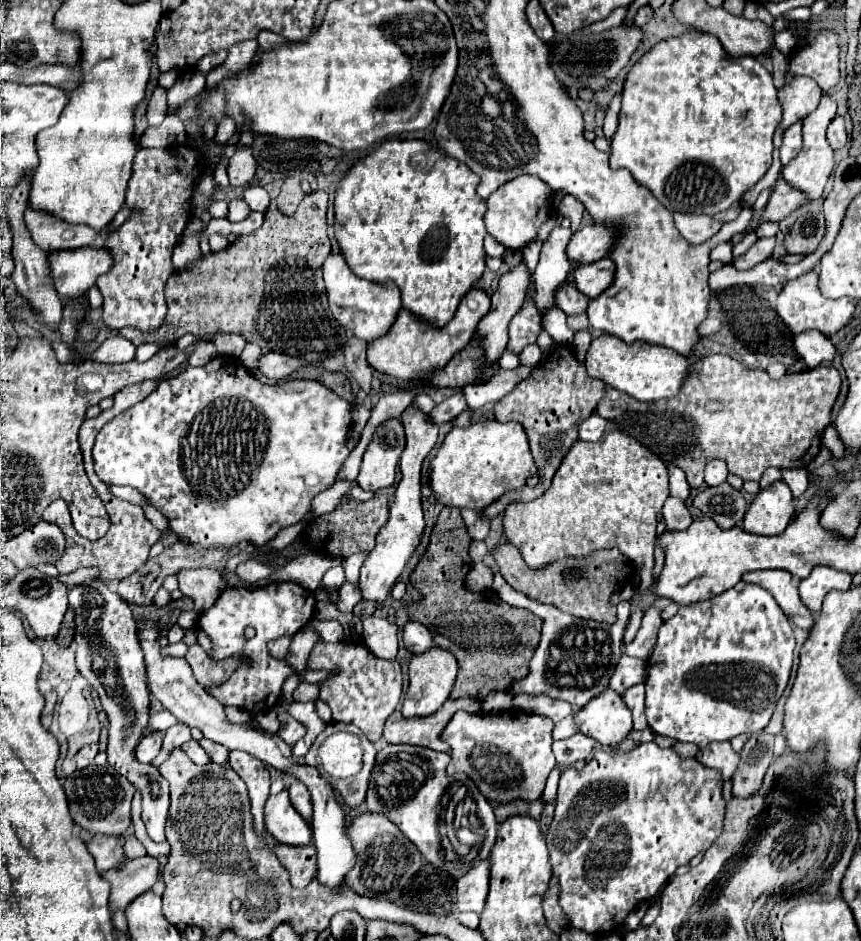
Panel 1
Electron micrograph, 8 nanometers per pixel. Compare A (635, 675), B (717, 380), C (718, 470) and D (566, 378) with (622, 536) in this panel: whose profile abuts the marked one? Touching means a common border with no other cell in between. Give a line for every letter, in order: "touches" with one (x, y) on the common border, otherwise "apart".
A: apart
B: touches (643, 444)
C: apart
D: touches (561, 461)

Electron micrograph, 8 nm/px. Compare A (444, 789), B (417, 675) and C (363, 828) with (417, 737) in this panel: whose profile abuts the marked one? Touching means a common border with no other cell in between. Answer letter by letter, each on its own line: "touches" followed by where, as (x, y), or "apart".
A: touches (421, 746)
B: touches (423, 716)
C: apart

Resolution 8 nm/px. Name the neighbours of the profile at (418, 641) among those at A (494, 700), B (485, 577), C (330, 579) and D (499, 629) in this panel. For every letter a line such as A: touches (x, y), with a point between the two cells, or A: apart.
A: apart
B: apart
C: apart
D: touches (426, 627)

